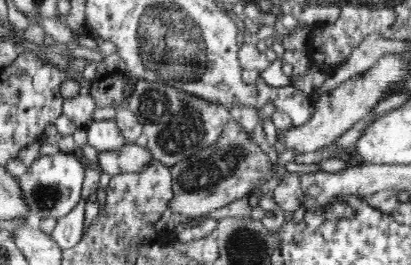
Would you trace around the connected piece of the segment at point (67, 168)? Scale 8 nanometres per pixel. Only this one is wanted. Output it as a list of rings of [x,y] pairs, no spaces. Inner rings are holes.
[[[60,151],[53,155],[39,156],[39,159],[35,159],[31,167],[27,168],[25,174],[17,178],[17,182],[21,186],[25,204],[29,206],[31,215],[37,215],[41,220],[47,219],[47,217],[58,220],[71,213],[80,203],[84,177],[83,163],[75,153]]]

